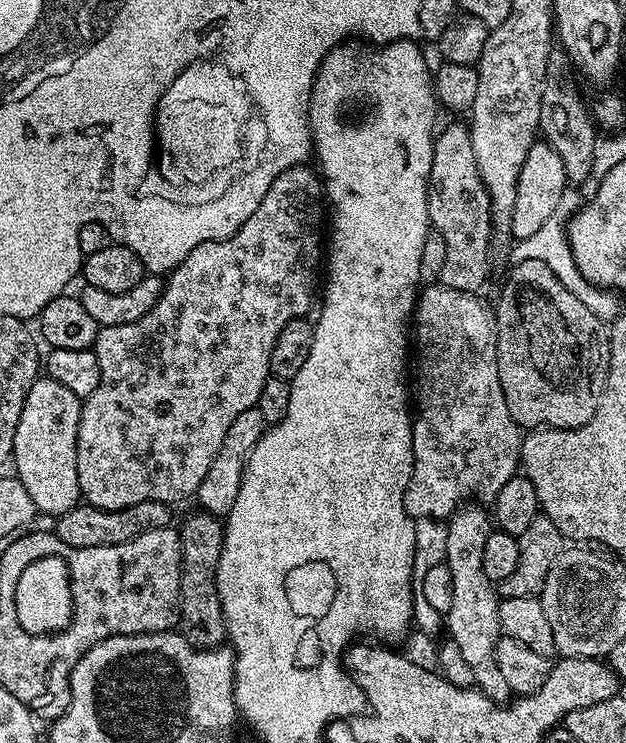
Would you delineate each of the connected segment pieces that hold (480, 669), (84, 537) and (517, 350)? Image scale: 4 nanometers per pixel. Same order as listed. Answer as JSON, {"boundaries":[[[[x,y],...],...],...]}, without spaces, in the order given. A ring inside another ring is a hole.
{"boundaries":[[[[468,502],[456,509],[447,520],[448,533],[446,534],[446,558],[444,563],[450,570],[450,578],[454,582],[454,599],[450,610],[446,613],[446,632],[454,642],[458,642],[458,647],[462,650],[466,662],[470,665],[470,670],[474,670],[476,679],[475,687],[481,692],[485,692],[491,700],[497,702],[508,702],[513,699],[514,694],[510,686],[506,686],[506,678],[498,670],[496,661],[496,643],[502,635],[500,631],[500,619],[498,610],[500,609],[501,597],[498,595],[497,585],[486,578],[486,566],[482,562],[482,557],[486,554],[486,538],[494,530],[494,520],[487,507],[476,502]]],[[[87,502],[75,504],[66,514],[55,517],[54,531],[64,548],[85,548],[86,546],[118,546],[146,534],[150,530],[169,527],[173,509],[162,502],[134,502],[122,510],[106,510]]],[[[527,260],[512,264],[512,273],[504,280],[500,301],[494,304],[496,333],[498,334],[498,378],[506,398],[506,410],[521,429],[580,428],[598,410],[598,402],[608,381],[609,329],[599,320],[541,260]]]]}

